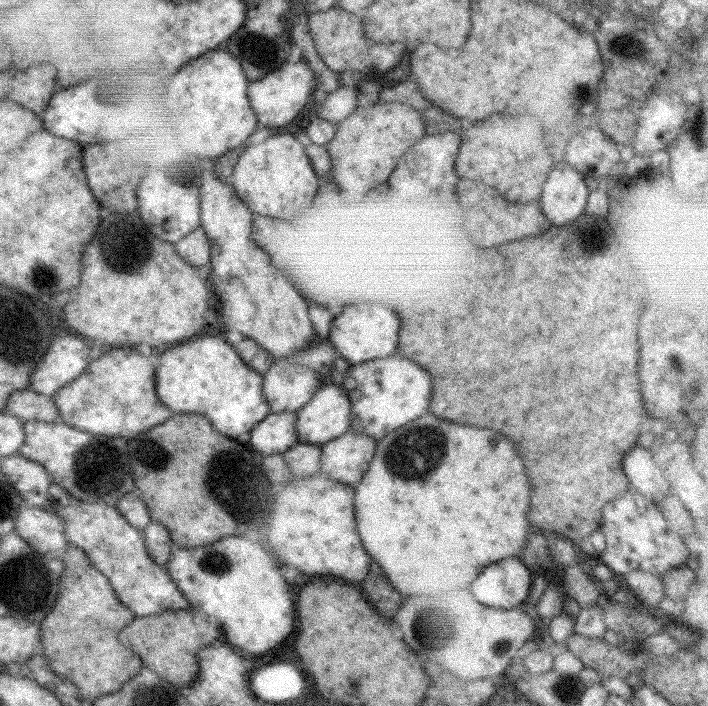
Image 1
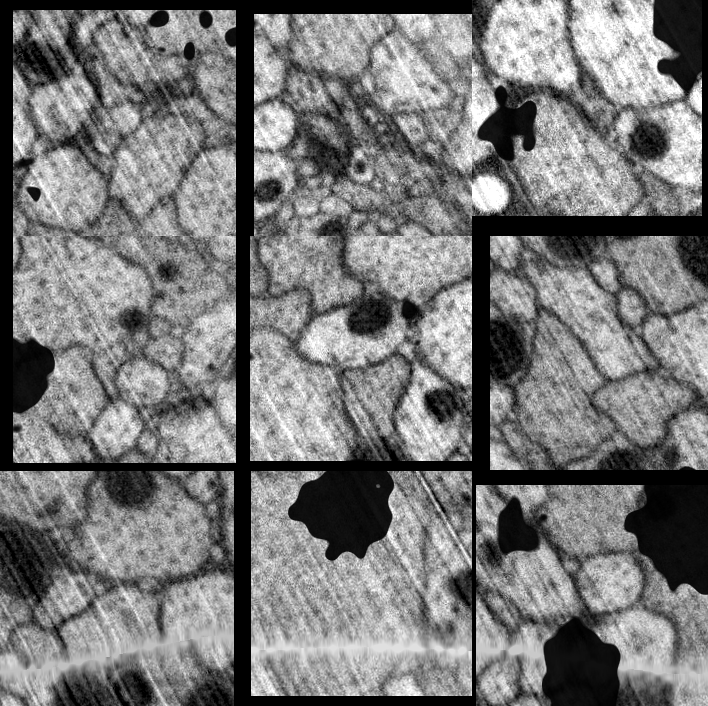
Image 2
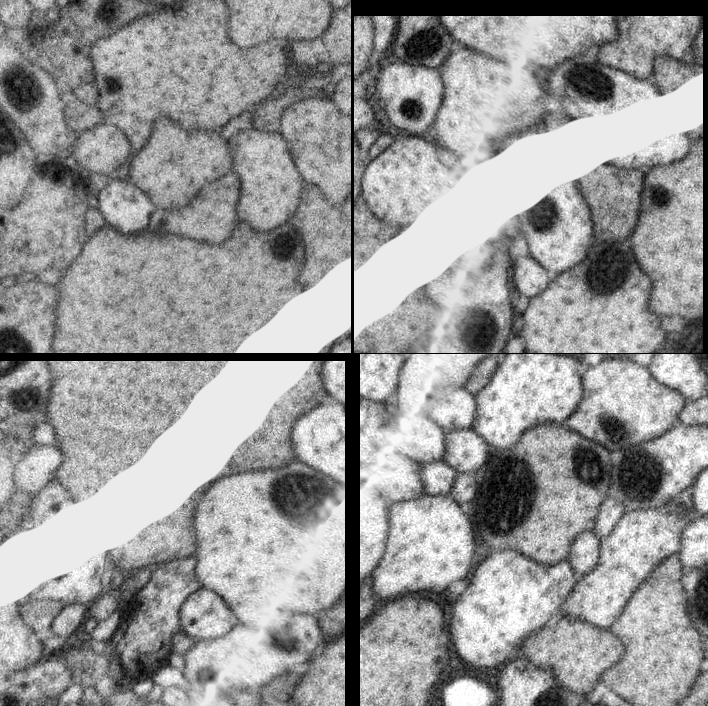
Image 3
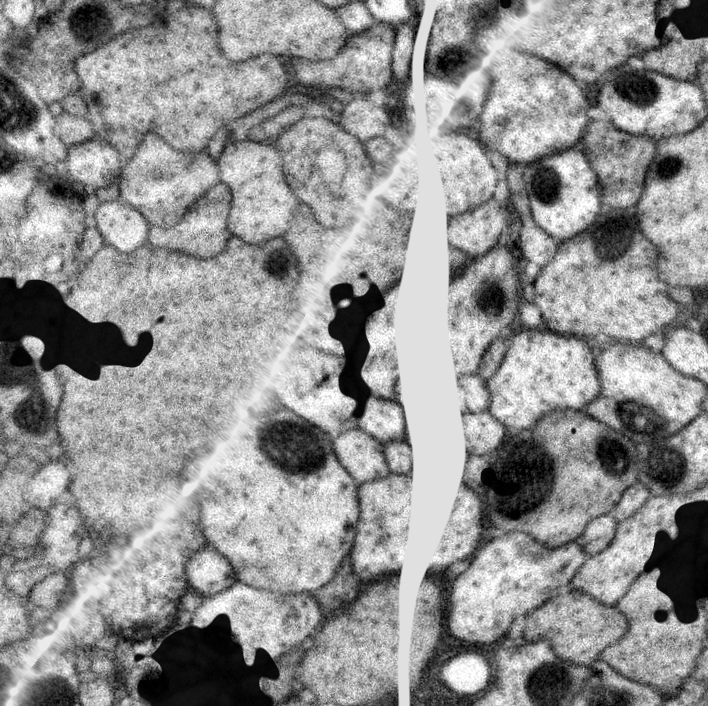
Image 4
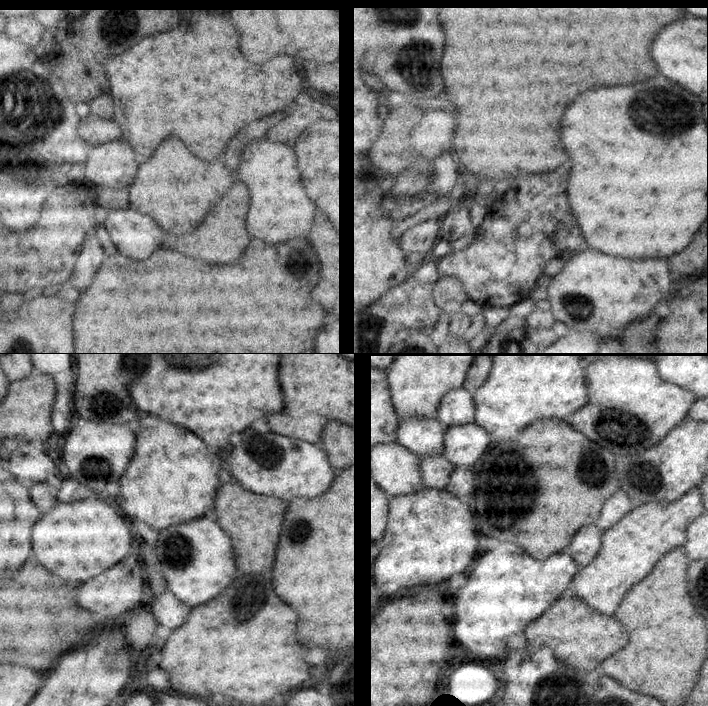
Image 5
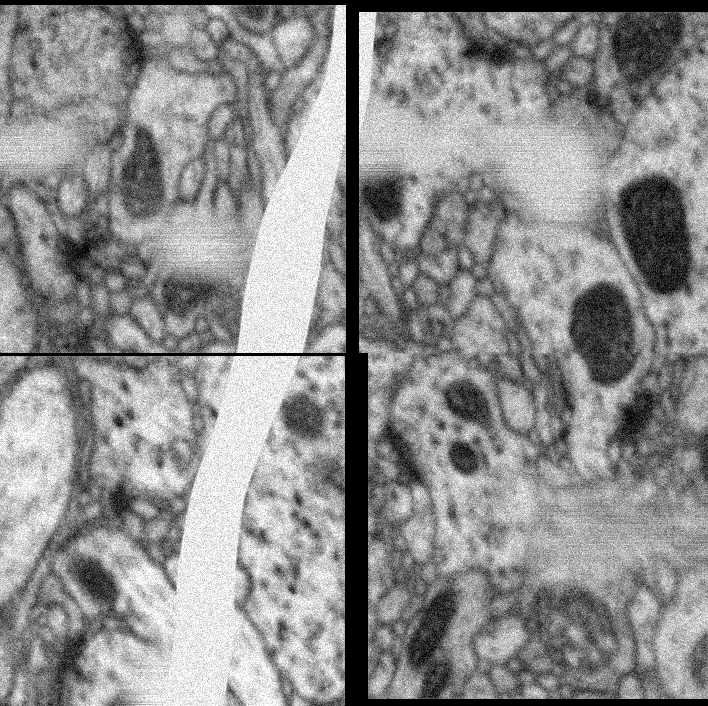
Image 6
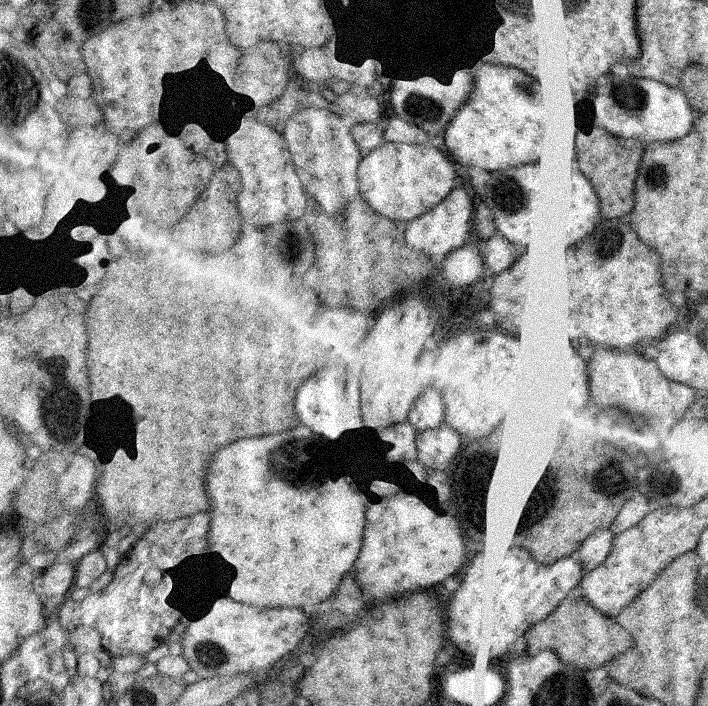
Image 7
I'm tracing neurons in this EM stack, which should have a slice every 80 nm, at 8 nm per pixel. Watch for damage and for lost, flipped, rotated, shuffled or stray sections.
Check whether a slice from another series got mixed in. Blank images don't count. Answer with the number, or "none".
6

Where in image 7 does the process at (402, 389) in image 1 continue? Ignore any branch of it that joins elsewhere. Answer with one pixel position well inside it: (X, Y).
(332, 404)

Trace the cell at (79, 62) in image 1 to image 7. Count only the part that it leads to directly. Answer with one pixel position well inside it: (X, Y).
(676, 30)

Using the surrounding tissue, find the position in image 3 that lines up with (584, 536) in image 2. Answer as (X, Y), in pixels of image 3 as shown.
(381, 335)

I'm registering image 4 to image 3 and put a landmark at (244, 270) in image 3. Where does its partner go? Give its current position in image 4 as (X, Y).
(233, 287)

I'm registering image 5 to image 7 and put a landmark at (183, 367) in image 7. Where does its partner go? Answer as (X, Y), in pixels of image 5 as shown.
(540, 19)

